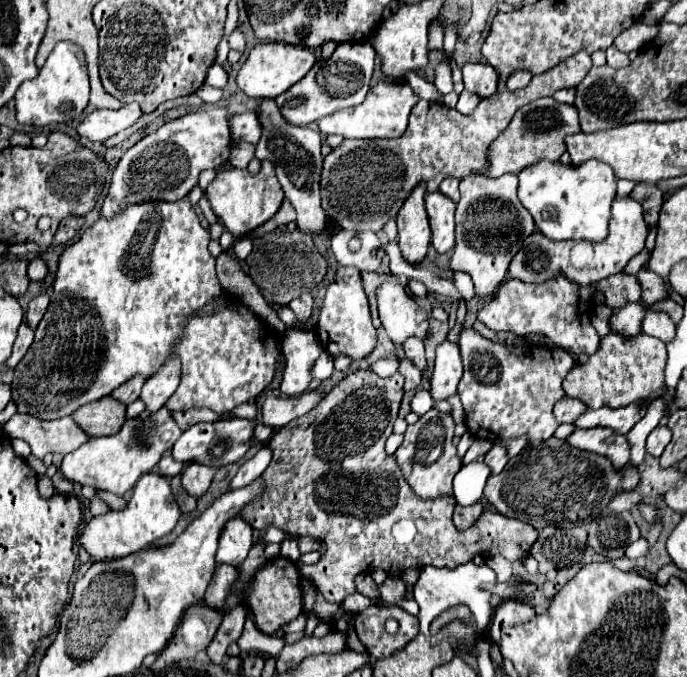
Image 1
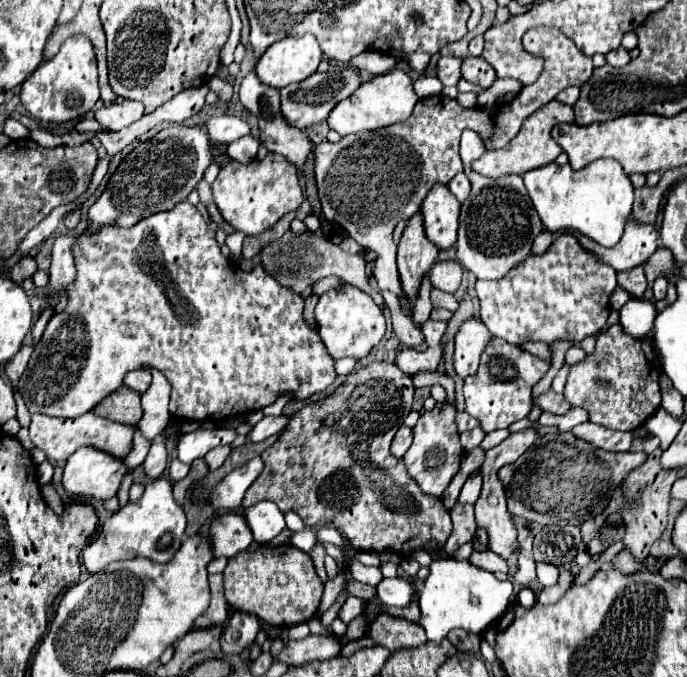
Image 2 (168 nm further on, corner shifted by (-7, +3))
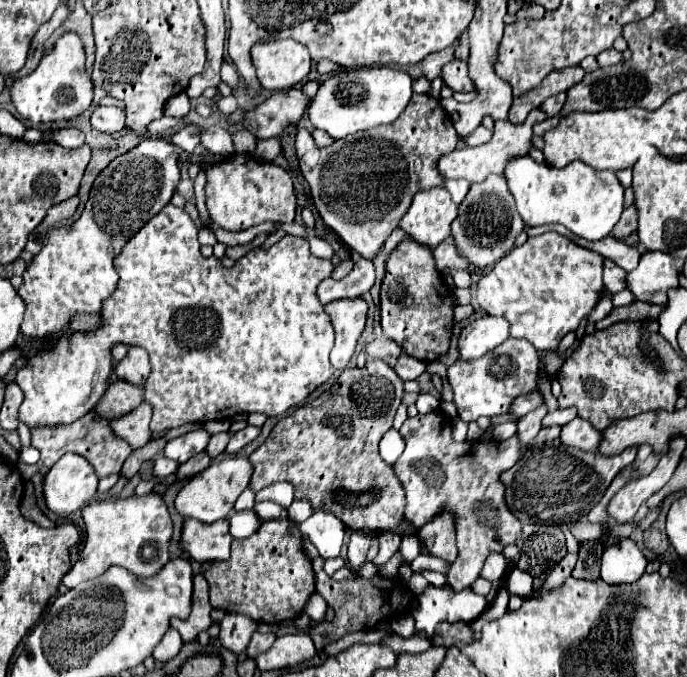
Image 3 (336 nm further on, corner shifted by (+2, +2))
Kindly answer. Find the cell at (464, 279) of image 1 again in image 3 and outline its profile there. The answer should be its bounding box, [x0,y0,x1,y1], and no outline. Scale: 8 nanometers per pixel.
[477,231,605,351]

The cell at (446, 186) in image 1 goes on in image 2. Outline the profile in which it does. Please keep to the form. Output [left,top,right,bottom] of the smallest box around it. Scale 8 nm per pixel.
[448,174,470,202]

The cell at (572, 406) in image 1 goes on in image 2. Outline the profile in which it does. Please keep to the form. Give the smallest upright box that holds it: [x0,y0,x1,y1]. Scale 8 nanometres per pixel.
[532,390,572,414]

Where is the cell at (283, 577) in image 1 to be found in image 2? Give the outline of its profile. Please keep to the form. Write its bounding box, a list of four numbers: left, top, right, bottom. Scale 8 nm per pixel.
[222,544,324,626]

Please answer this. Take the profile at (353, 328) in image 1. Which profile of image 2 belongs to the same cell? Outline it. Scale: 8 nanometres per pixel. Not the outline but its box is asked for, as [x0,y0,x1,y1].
[316,284,386,360]

